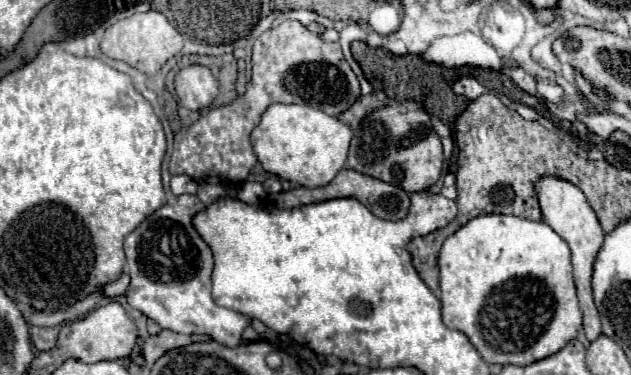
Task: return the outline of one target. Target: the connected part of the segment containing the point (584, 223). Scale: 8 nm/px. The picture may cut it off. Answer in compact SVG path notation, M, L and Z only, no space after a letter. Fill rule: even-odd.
M542 176L536 184L534 190L538 194L540 200L540 208L542 208L542 220L558 234L562 236L570 250L572 250L572 266L574 266L574 282L576 282L576 290L578 290L578 300L580 300L580 310L584 314L584 332L586 338L592 342L602 334L600 328L600 318L592 300L592 288L590 288L590 278L592 278L592 264L594 258L598 254L598 250L602 248L604 242L604 232L602 226L594 214L594 210L590 208L590 204L586 202L584 192L580 192L580 188L576 188L572 182L562 180L558 176Z

